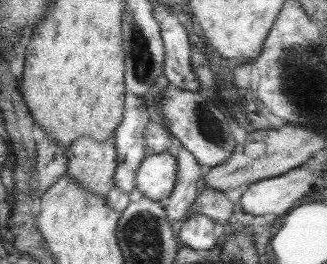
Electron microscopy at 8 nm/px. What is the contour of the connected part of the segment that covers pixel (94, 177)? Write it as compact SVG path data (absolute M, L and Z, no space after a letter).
M77 138L64 151L66 170L90 194L104 196L112 187L112 175L116 166L113 139L92 140Z

